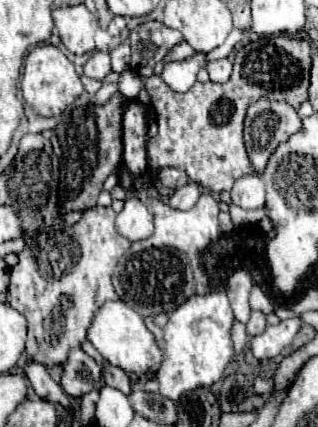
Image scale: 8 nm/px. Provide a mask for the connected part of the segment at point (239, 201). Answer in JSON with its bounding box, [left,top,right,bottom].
[231,176,265,210]

